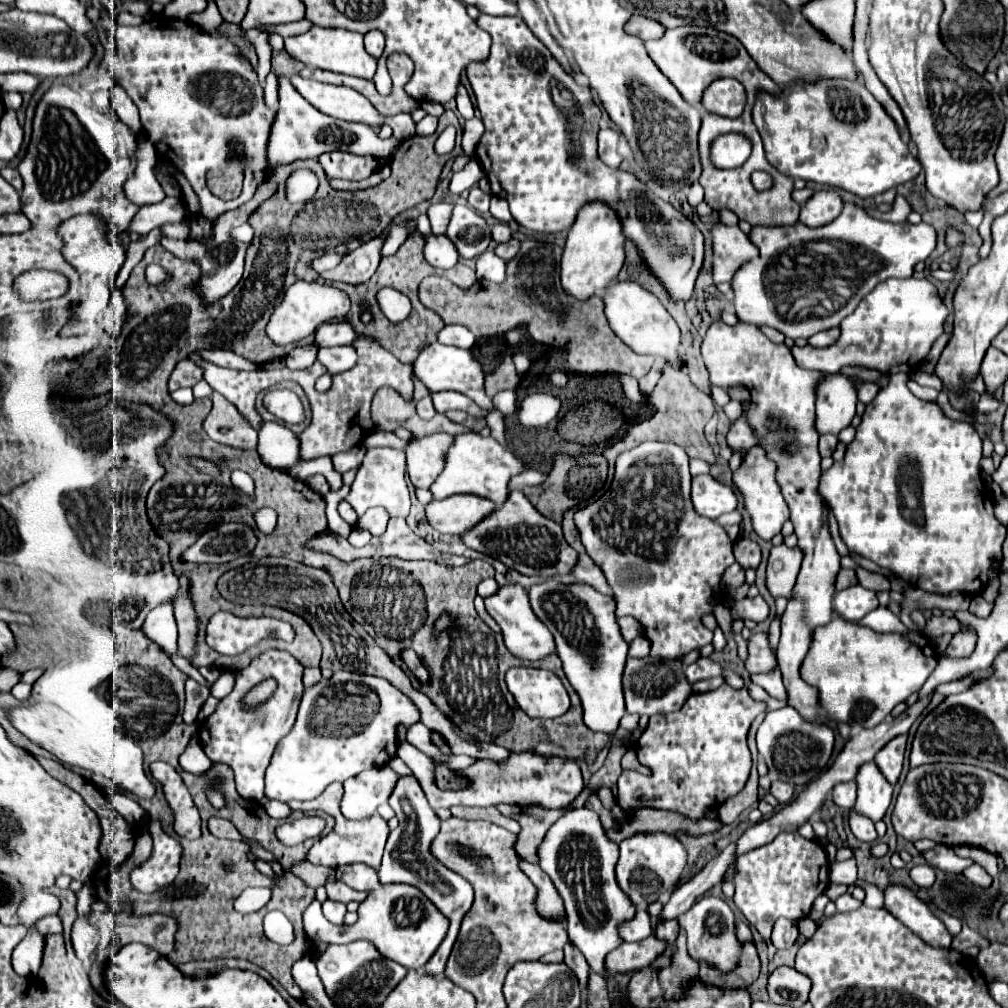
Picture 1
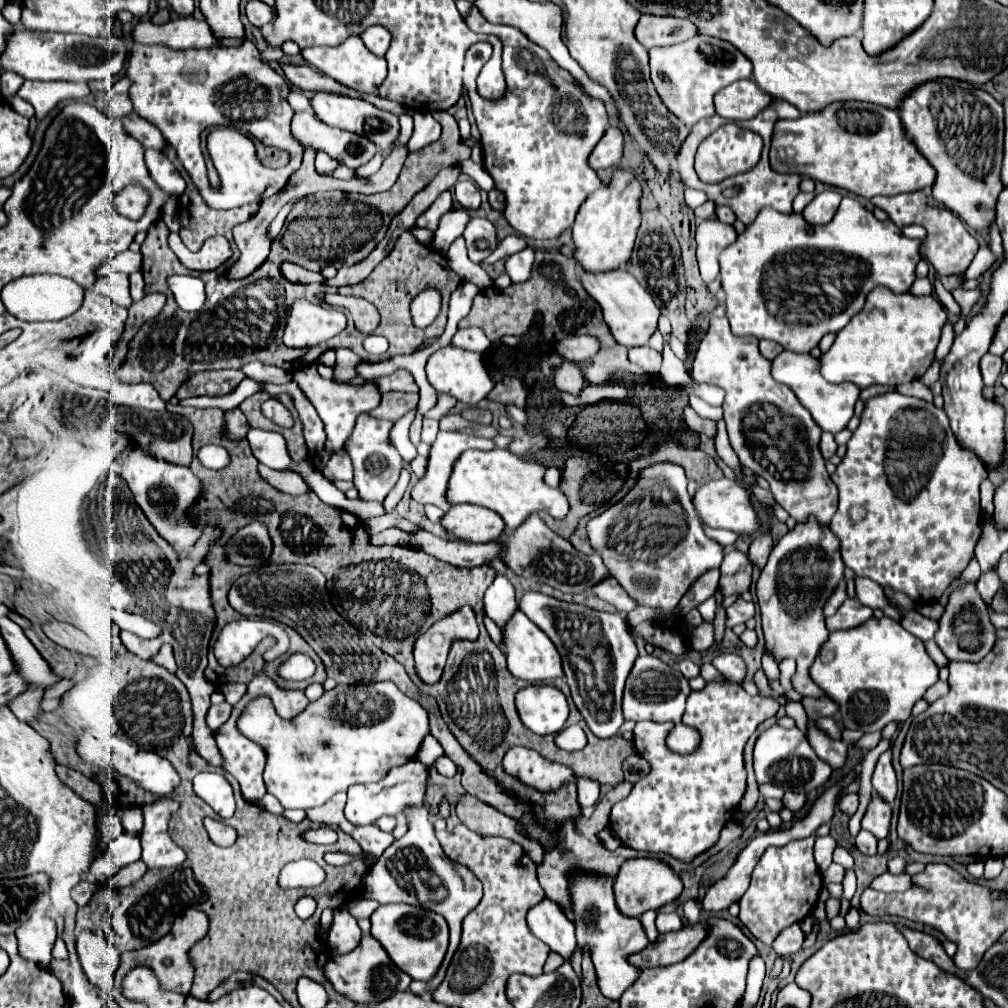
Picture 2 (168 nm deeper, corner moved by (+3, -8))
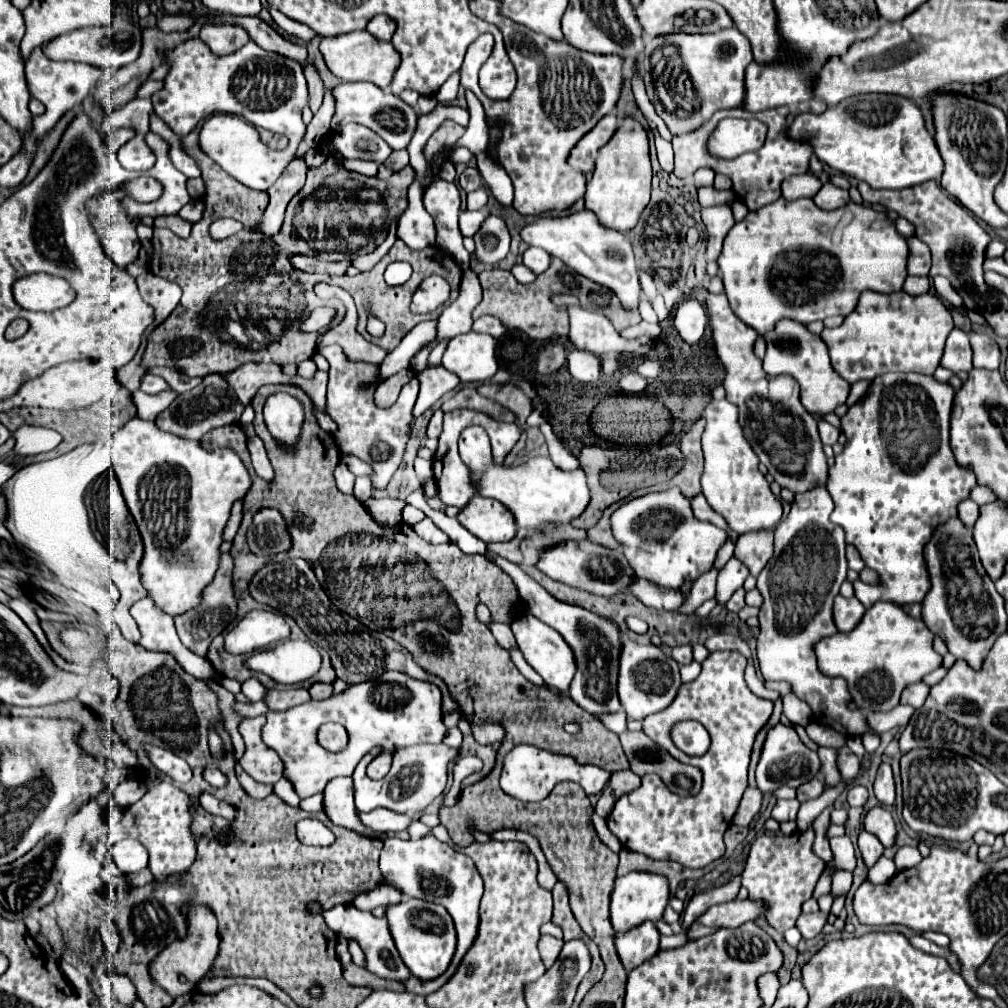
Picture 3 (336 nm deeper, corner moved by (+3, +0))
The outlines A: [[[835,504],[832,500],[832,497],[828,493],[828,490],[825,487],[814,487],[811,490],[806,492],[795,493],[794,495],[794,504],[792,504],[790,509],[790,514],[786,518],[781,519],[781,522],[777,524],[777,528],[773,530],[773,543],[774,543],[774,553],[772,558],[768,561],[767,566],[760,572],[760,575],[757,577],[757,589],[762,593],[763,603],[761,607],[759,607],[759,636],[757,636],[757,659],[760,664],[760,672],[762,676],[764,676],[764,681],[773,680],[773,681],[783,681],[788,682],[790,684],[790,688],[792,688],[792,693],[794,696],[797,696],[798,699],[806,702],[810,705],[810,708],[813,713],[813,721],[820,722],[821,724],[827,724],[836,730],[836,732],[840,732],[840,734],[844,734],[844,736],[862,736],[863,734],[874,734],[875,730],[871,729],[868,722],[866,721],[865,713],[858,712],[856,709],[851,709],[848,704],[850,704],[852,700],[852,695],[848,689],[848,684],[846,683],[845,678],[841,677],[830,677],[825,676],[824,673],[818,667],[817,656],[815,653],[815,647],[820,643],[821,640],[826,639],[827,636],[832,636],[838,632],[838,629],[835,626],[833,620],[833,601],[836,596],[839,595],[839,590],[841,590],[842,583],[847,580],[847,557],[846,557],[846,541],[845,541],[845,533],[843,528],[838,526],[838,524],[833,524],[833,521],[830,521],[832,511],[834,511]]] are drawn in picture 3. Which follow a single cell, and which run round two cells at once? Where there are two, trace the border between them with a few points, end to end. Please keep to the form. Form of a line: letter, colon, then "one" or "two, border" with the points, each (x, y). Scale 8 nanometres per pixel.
A: one

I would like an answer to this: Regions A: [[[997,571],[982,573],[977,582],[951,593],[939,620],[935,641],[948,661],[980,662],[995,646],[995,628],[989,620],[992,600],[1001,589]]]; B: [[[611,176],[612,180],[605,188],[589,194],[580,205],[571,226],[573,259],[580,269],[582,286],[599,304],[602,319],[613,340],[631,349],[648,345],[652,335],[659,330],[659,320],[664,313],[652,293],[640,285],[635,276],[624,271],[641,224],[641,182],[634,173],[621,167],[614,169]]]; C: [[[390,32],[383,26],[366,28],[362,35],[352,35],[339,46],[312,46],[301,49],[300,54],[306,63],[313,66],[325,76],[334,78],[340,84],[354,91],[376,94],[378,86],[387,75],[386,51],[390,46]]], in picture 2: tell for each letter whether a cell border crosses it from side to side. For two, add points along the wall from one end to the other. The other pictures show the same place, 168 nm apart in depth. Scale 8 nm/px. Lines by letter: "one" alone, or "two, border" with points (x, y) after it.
A: two, border (975, 583), (974, 586), (978, 595), (989, 610)
B: two, border (623, 270), (603, 271), (599, 274), (590, 274), (585, 271), (580, 272)
C: two, border (360, 35), (361, 41), (375, 55), (384, 57)

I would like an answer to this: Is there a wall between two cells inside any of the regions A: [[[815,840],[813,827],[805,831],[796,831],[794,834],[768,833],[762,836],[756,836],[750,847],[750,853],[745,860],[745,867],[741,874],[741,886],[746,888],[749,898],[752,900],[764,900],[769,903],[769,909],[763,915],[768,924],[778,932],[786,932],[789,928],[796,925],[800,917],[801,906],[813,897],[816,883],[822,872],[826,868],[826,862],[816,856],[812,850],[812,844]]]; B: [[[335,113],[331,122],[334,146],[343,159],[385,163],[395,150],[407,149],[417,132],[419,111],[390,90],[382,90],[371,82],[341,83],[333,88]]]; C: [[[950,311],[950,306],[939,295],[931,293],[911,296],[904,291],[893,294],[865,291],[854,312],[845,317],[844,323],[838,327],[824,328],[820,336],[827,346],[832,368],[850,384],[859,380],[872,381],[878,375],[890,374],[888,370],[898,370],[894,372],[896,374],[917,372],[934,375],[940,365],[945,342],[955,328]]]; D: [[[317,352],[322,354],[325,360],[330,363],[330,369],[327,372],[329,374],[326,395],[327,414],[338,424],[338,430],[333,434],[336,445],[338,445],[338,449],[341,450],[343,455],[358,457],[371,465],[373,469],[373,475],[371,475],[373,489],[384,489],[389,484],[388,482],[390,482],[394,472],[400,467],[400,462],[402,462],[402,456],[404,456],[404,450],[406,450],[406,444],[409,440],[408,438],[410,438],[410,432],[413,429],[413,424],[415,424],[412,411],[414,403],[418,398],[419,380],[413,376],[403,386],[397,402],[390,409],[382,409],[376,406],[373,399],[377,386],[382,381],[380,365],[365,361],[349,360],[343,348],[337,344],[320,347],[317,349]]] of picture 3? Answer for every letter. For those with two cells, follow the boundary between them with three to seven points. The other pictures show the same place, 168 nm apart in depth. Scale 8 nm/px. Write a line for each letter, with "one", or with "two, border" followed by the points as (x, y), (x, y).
A: one
B: two, border (332, 132), (345, 123), (360, 123), (374, 131), (392, 151)
C: one
D: one

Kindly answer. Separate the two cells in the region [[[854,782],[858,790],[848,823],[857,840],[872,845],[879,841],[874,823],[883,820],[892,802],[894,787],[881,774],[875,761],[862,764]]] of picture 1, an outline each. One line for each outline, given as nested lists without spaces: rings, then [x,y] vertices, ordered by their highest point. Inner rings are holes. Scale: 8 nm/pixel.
[[[875,761],[862,764],[854,780],[858,790],[853,811],[873,823],[883,820],[893,798],[893,785],[881,774]]]
[[[852,809],[849,812],[848,823],[855,838],[861,843],[870,843],[871,845],[878,842],[879,839],[877,837],[878,835],[873,820],[857,814],[857,812]]]

